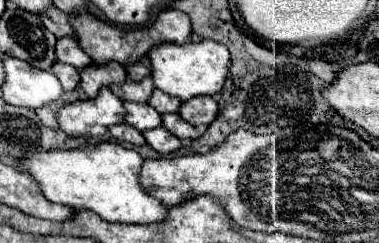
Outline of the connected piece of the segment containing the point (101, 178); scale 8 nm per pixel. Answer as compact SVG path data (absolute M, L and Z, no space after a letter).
M102 142L78 150L48 150L22 160L40 184L44 196L54 204L76 210L92 210L106 222L152 224L168 218L168 208L140 186L142 156L136 150Z

